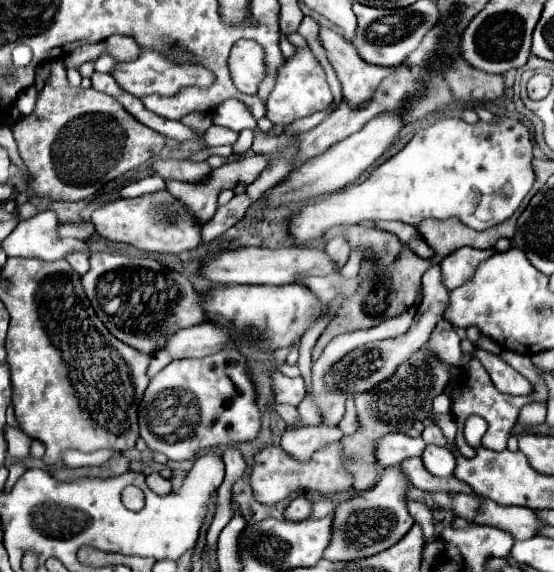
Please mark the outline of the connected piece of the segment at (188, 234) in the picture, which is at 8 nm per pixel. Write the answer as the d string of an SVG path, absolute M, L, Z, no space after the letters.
M157 190L153 194L143 194L137 198L117 198L113 202L105 202L91 214L91 222L97 234L101 234L103 238L125 242L145 252L179 254L201 244L203 224L197 224L185 204L181 204L169 190Z

